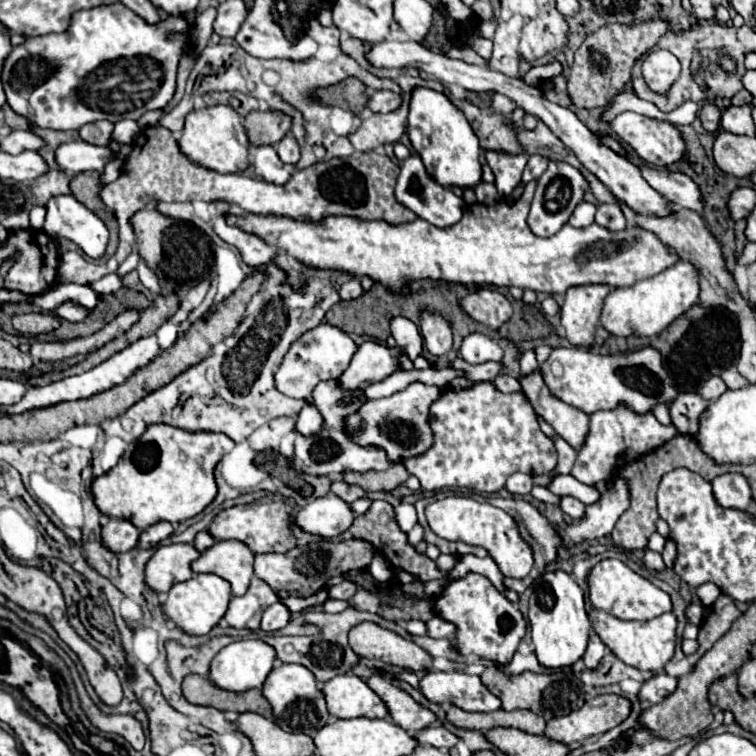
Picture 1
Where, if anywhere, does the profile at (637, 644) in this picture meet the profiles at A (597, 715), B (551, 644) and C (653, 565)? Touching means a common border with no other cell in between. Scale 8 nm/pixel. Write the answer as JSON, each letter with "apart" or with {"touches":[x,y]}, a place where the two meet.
{"A":"apart","B":{"touches":[590,622]},"C":"apart"}

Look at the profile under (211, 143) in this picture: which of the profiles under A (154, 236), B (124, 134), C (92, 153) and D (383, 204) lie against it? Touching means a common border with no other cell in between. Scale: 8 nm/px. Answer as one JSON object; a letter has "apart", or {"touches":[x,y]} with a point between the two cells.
{"A":"apart","B":"apart","C":"apart","D":{"touches":[201,165]}}

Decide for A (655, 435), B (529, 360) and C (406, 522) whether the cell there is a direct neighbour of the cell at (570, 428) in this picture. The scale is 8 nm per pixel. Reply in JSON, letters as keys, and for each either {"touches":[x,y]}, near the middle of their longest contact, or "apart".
{"A":{"touches":[587,435]},"B":{"touches":[529,375]},"C":"apart"}

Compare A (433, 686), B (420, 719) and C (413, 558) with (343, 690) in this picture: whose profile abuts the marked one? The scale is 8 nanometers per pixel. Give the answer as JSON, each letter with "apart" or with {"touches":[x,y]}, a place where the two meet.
{"A":"apart","B":{"touches":[377,695]},"C":"apart"}

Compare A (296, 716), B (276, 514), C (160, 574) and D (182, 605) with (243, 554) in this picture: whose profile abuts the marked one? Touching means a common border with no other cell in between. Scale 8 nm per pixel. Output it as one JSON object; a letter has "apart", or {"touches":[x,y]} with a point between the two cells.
{"A":"apart","B":{"touches":[238,541]},"C":{"touches":[192,562]},"D":{"touches":[219,576]}}

